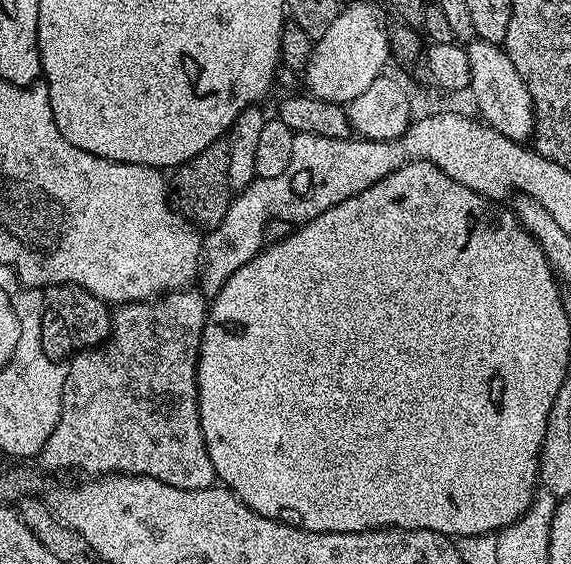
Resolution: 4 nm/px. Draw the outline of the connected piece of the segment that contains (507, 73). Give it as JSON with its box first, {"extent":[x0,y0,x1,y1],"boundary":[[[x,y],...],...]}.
{"extent":[465,40,535,144],"boundary":[[[472,40],[466,43],[465,49],[471,73],[469,94],[475,97],[475,106],[480,114],[478,117],[501,132],[501,136],[520,144],[526,143],[535,133],[535,105],[521,72],[517,72],[502,45]]]}

